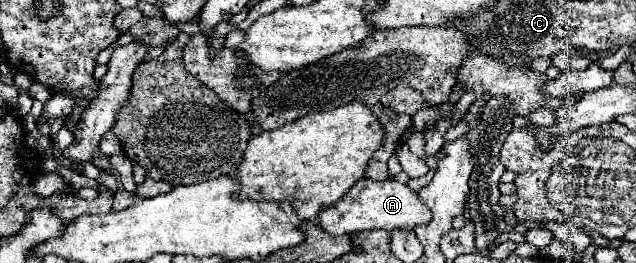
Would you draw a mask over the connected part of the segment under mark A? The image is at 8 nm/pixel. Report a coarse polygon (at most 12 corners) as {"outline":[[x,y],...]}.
{"outline":[[359,179],[321,207],[329,235],[413,229],[431,221],[395,179]]}

